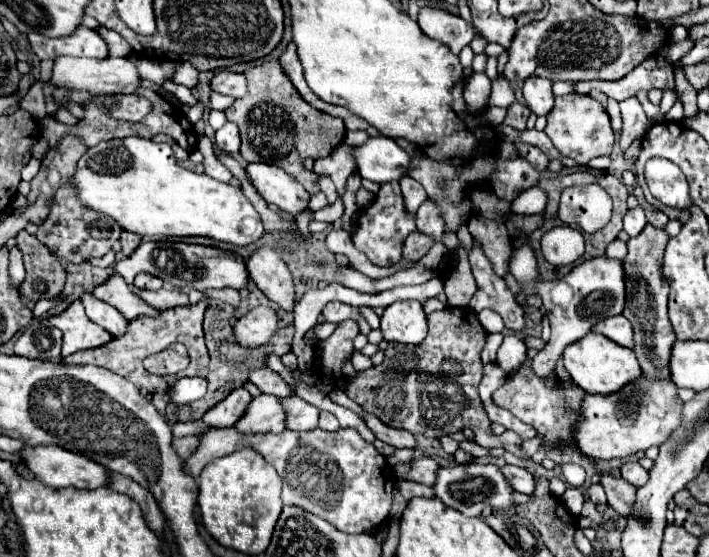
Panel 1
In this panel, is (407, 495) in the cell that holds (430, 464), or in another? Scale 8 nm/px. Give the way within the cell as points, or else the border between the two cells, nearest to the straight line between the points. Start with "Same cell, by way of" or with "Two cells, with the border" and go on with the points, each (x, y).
Two cells, with the border (401, 478), (411, 483), (418, 483), (433, 487)

